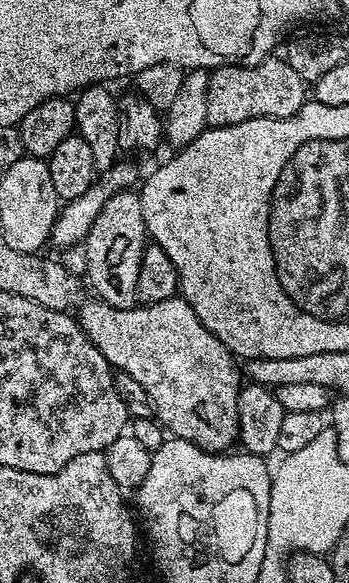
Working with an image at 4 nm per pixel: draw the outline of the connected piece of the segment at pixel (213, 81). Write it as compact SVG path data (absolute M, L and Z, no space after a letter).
M266 58L257 64L224 64L222 68L215 68L209 72L207 86L207 118L206 122L214 128L235 126L239 122L247 122L255 118L269 116L272 120L282 120L293 116L307 102L307 84L291 70L291 66L283 58Z

